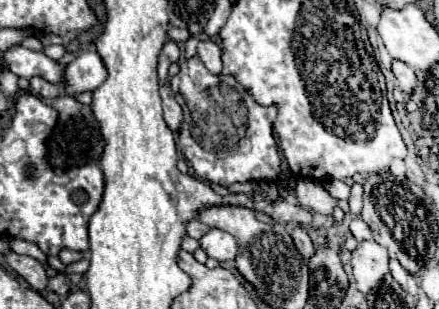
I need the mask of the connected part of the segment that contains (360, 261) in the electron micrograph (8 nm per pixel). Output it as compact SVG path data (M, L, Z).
M362 241L352 253L352 269L358 289L368 293L388 273L388 253L376 241Z

